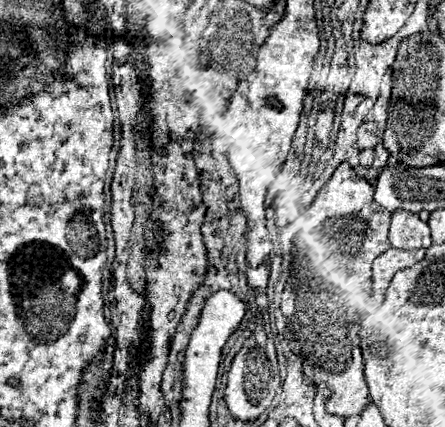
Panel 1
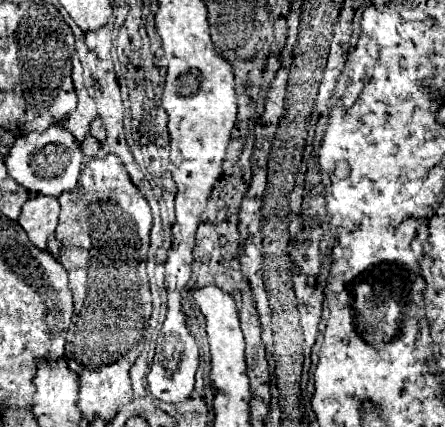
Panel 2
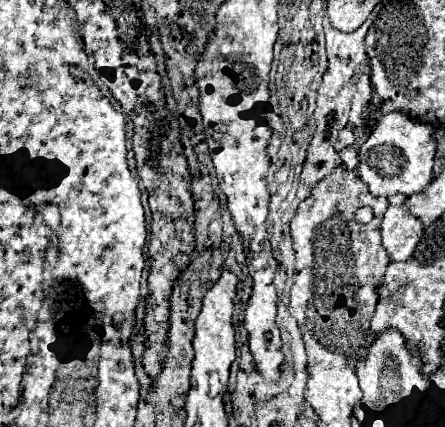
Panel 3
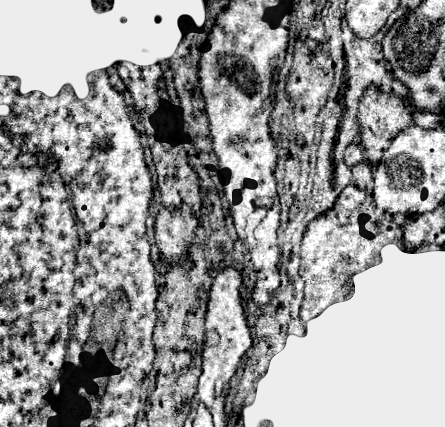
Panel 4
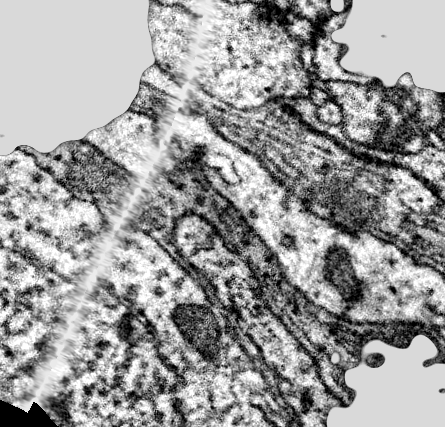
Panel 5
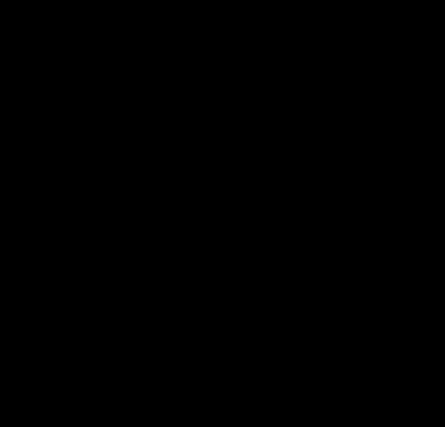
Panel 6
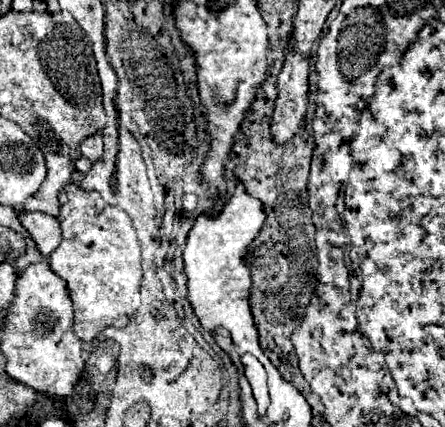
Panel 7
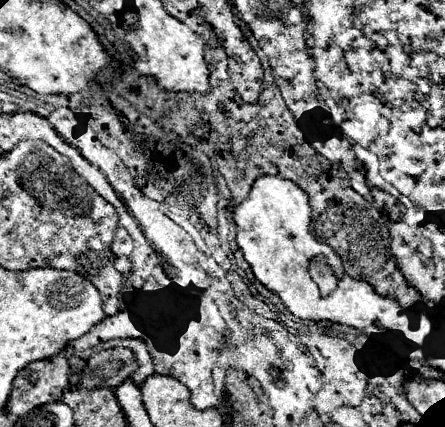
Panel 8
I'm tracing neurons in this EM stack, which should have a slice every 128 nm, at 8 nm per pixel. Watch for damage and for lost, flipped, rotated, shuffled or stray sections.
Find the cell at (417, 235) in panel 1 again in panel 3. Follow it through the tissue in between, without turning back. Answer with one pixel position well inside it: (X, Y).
(401, 232)

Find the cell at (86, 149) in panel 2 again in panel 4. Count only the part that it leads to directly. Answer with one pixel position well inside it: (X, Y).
(361, 174)

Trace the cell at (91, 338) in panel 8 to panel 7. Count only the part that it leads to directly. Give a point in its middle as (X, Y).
(45, 230)

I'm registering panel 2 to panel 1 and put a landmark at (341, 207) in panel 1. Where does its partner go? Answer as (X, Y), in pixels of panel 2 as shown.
(106, 187)

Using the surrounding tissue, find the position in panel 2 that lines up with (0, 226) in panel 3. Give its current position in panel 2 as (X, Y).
(444, 226)

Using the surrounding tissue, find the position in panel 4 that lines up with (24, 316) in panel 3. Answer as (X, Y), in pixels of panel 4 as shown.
(36, 320)

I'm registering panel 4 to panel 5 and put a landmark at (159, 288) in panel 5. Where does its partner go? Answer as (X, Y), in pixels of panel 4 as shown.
(106, 198)

